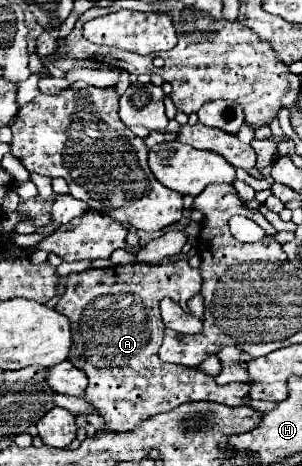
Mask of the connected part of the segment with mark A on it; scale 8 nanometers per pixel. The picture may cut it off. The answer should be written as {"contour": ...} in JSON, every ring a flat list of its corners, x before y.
{"contour":[[187,261,165,263,165,265,149,265,149,263,129,263,117,265,115,269,89,269,79,275,69,277,69,285,65,287,63,297,57,303,59,313,69,317,73,345,69,361,87,373,89,385,85,391,85,401,89,401,99,415,107,421,107,429,115,433,131,431,141,421,165,413,187,401,215,401,229,407,241,405,241,399,249,393,249,385,245,383,229,383,217,385,215,379,207,373,201,373,193,367,163,363,157,355,161,339,163,339,163,321,159,319,159,301,163,297,171,297,175,303,187,303,201,289,199,269,193,269]]}

